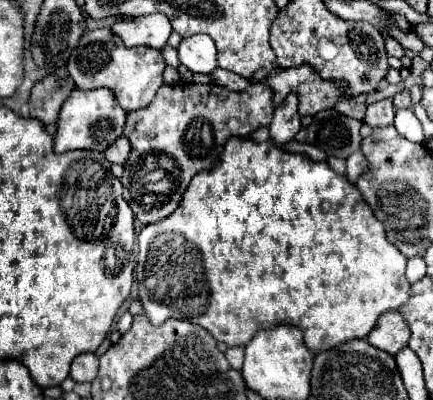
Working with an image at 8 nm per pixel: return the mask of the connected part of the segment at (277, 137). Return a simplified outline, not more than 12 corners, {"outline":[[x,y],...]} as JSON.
{"outline":[[297,95],[275,107],[269,125],[279,145],[293,141],[301,129]]}

